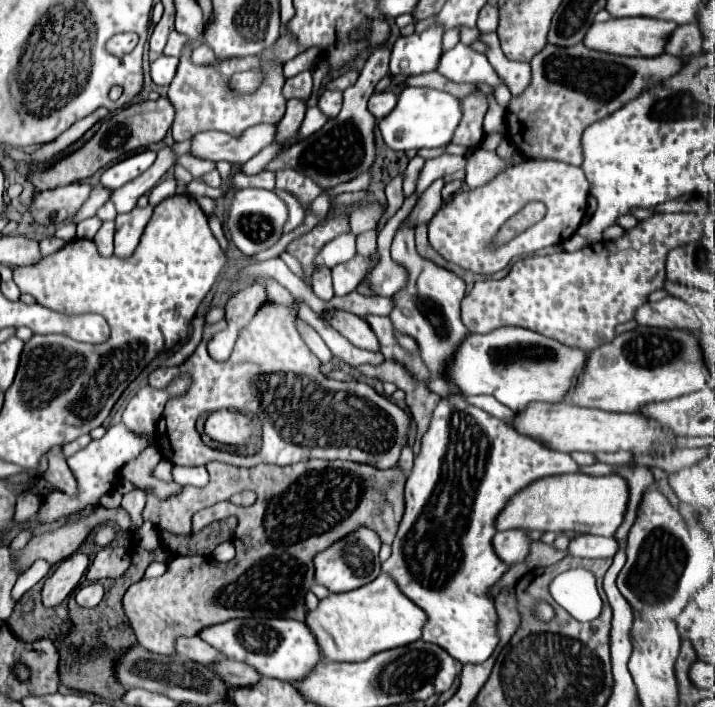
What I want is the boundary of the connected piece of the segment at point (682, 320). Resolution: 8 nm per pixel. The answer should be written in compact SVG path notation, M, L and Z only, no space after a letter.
M667 295L657 303L643 303L635 311L635 321L647 327L669 327L669 329L697 329L699 319L695 317L693 309L677 299Z

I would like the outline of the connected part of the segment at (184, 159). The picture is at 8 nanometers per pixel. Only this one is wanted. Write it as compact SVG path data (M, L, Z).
M181 155L179 159L177 159L177 163L179 165L183 165L191 175L193 175L193 179L201 179L203 175L207 175L207 173L211 173L213 169L215 169L215 163L213 161L205 161L205 159L197 159L197 157L193 157L193 155Z

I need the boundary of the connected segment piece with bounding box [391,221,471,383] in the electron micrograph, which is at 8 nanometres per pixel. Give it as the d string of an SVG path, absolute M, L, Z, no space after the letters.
M403 221L391 245L391 257L397 259L397 263L403 265L409 273L407 287L393 297L395 307L391 311L391 321L399 333L411 335L419 343L419 355L427 365L431 377L439 377L449 383L447 369L461 343L471 335L471 331L461 321L461 301L465 297L465 283L455 273L437 267L435 263L429 263L427 259L421 259L417 255L413 229L415 225Z

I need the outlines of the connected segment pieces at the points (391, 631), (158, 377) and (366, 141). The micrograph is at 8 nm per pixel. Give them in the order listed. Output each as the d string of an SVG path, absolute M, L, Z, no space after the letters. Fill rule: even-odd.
M381 573L375 581L359 589L331 593L321 599L319 609L309 611L305 623L321 643L327 661L365 661L385 649L403 647L421 639L427 615L411 599L405 599L391 575Z
M265 301L261 309L253 315L251 323L239 331L233 355L229 361L213 361L207 353L207 341L221 329L225 329L225 321L219 321L215 325L205 325L203 339L195 353L177 367L163 367L155 369L149 375L149 385L155 389L163 389L171 383L173 377L177 377L181 371L189 371L193 377L191 389L177 399L169 399L164 411L157 423L155 431L155 445L161 451L163 458L171 461L173 465L207 465L213 461L223 461L237 467L253 467L259 463L273 463L273 465L291 465L307 459L347 459L357 463L367 463L379 469L389 469L397 465L397 459L409 439L409 427L411 419L409 415L399 409L395 403L391 403L387 397L327 397L327 377L319 371L319 359L309 351L305 345L299 329L299 305L293 301L291 305L281 305L275 301ZM219 409L233 409L233 411L245 411L253 413L261 421L263 429L263 443L261 449L251 457L231 455L223 451L215 451L207 445L195 445L195 421L201 413L219 411Z
M379 45L377 49L373 49L357 83L343 91L343 109L337 115L337 123L331 121L329 123L331 129L321 129L321 131L309 135L307 139L291 145L289 149L281 151L281 155L275 155L269 161L269 167L265 167L265 171L279 171L279 169L291 167L291 169L297 169L297 171L305 173L307 177L311 177L323 189L351 181L353 177L365 173L371 167L373 157L375 157L375 141L373 141L375 117L369 113L367 101L373 95L375 85L383 77L389 75L389 55L391 55L391 51L387 45Z

